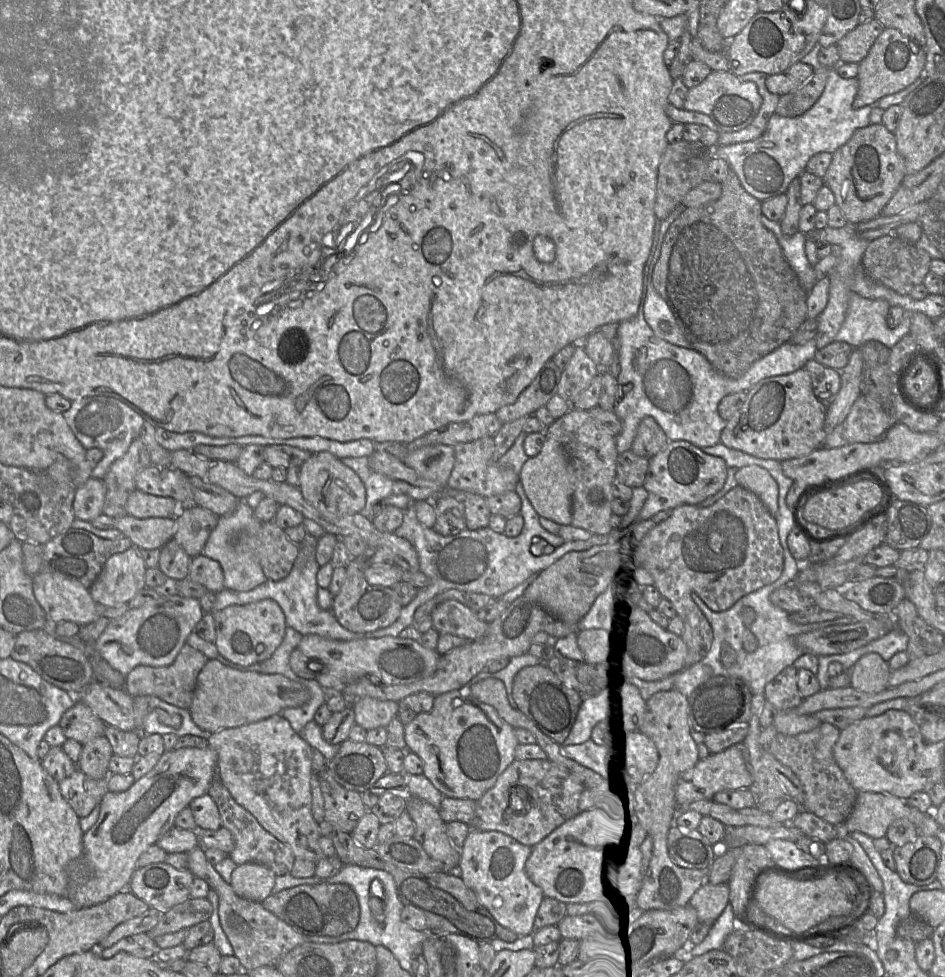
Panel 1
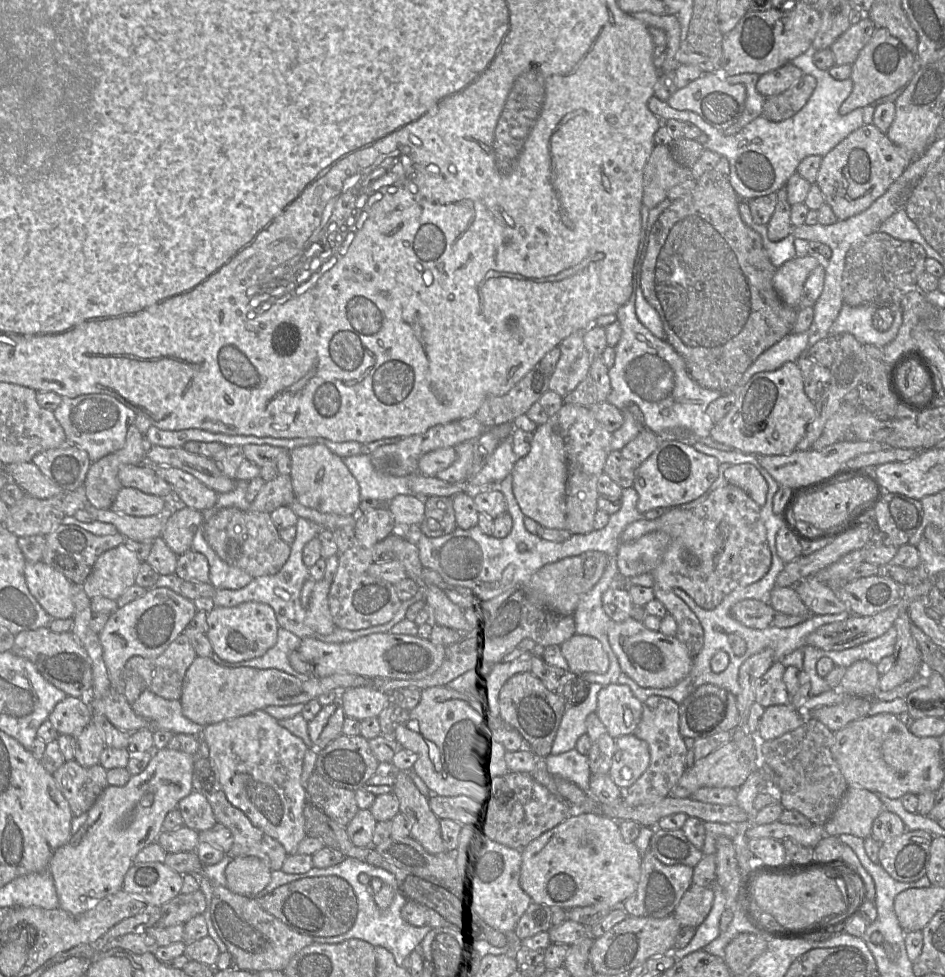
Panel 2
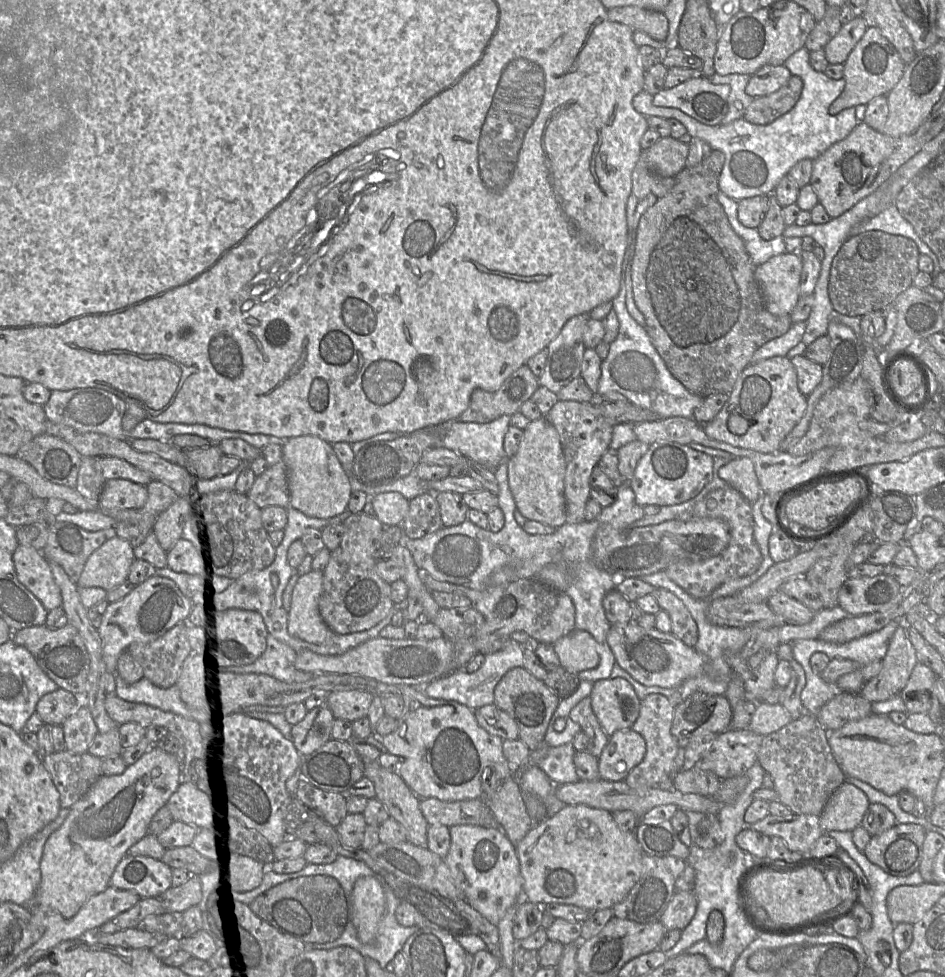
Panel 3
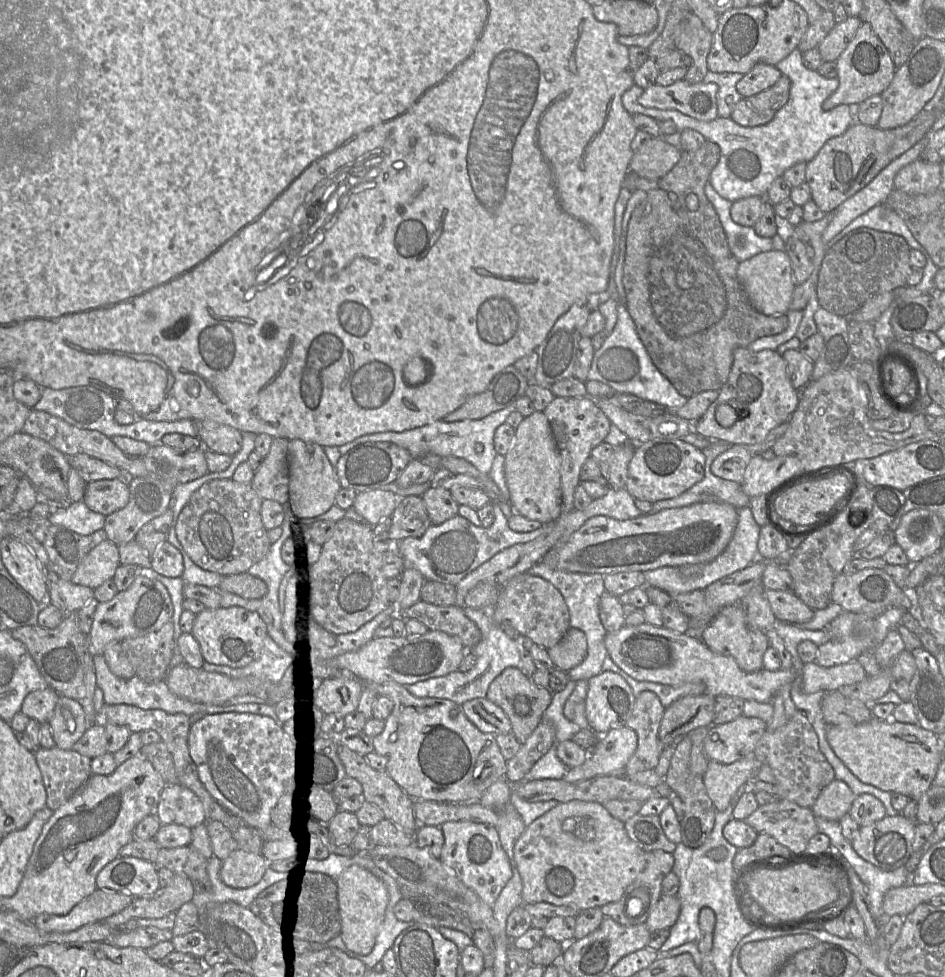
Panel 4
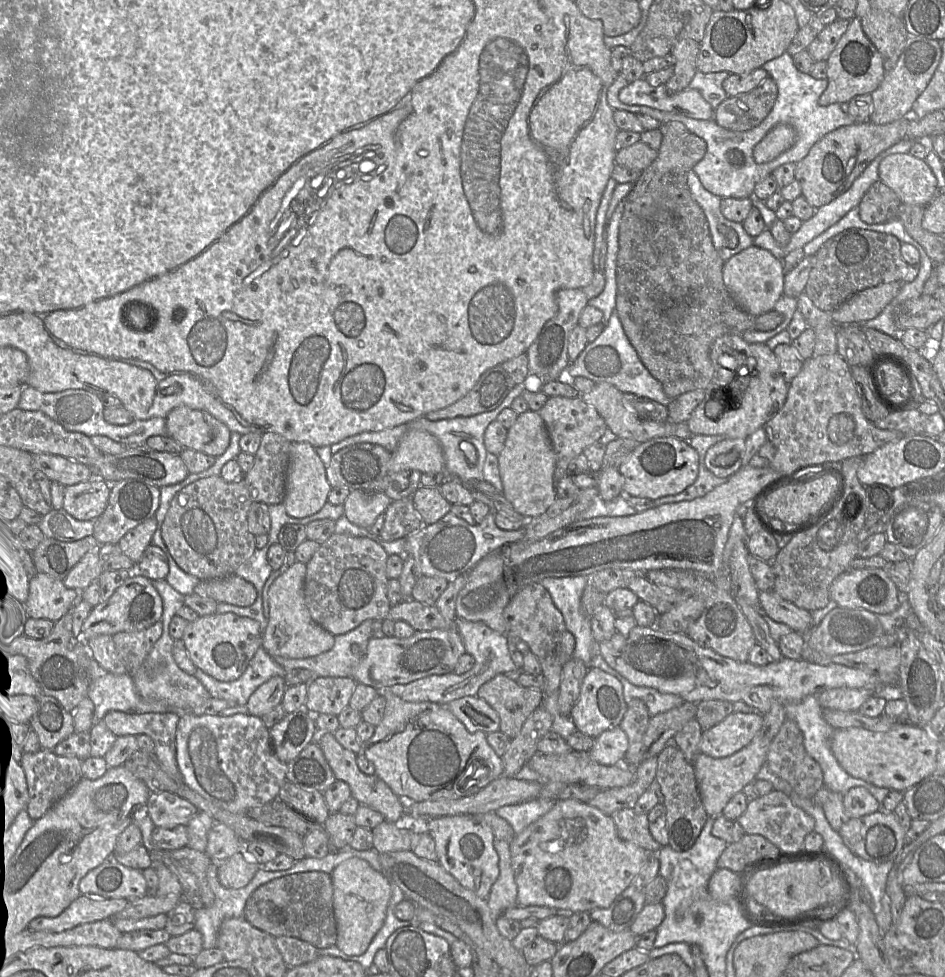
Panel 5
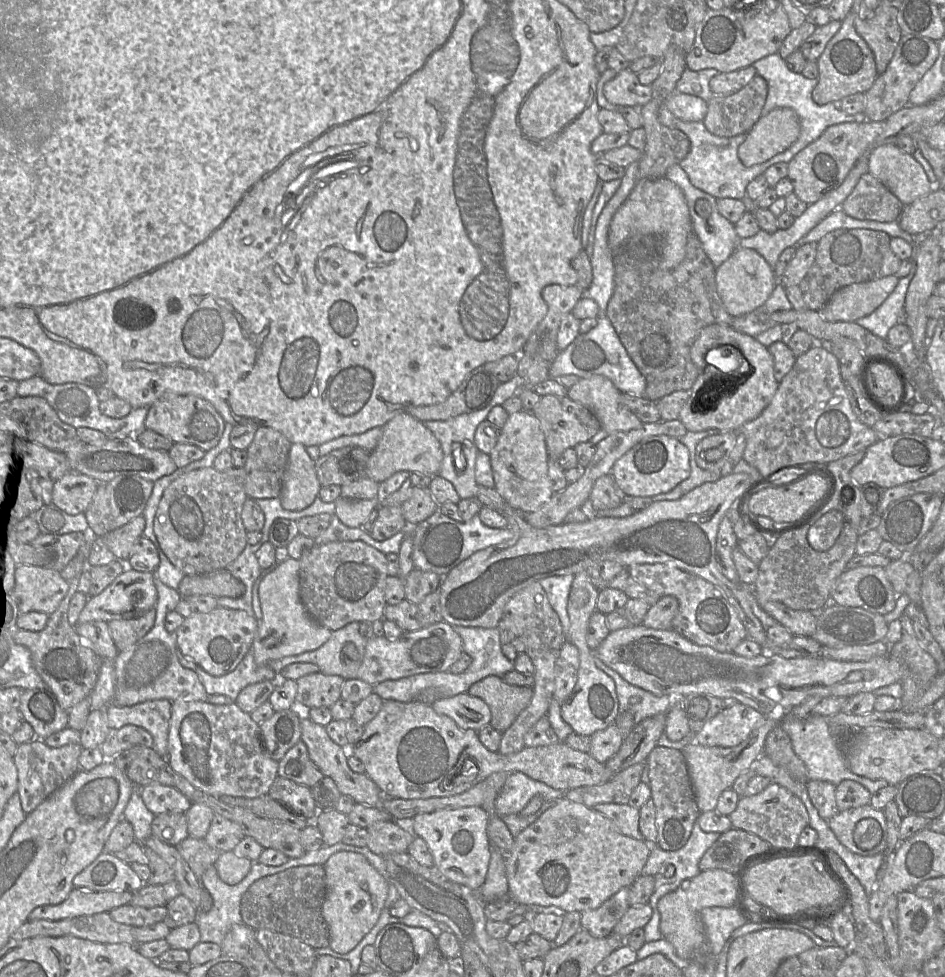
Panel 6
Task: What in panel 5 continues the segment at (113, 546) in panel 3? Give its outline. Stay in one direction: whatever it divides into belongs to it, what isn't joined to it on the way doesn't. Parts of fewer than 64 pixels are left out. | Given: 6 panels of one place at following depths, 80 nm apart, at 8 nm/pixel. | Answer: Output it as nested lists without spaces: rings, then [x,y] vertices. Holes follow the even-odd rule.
[[[97,545],[78,561],[62,581],[68,589],[82,591],[90,586],[103,571],[105,566]]]

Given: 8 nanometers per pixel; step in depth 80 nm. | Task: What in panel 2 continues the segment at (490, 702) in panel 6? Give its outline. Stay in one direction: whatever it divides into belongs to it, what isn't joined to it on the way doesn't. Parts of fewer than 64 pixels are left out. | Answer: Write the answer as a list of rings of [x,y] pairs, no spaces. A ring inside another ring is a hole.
[[[531,671],[512,675],[499,692],[500,720],[509,723],[523,736],[529,749],[540,757],[551,753],[567,704],[550,691]]]

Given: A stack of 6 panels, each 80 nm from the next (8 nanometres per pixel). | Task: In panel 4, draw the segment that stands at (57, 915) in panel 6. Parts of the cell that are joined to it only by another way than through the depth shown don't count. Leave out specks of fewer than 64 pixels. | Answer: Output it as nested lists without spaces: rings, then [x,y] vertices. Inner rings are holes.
[[[97,889],[76,904],[67,914],[40,914],[33,922],[44,932],[71,932],[85,925],[104,921],[128,907],[134,897],[128,893]]]

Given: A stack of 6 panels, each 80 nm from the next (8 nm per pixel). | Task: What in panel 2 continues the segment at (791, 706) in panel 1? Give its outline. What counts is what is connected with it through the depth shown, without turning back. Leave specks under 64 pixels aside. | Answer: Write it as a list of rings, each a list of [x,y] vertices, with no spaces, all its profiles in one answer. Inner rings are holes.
[[[775,661],[767,672],[755,681],[755,701],[763,707],[786,705],[791,696],[783,681],[784,665]]]

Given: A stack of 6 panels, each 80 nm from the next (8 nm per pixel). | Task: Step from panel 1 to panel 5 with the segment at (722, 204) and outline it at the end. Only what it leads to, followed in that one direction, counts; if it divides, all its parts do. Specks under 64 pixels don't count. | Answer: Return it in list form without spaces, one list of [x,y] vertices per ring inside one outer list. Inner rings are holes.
[[[661,124],[662,142],[658,156],[644,170],[624,199],[624,210],[619,227],[617,255],[617,296],[615,312],[623,330],[636,350],[641,362],[658,380],[665,394],[674,399],[694,390],[705,390],[715,375],[710,352],[714,341],[724,335],[741,335],[746,331],[767,332],[777,328],[784,317],[776,311],[753,316],[741,309],[723,282],[725,262],[715,249],[704,210],[693,199],[687,175],[704,157],[706,142],[692,133],[676,134]]]

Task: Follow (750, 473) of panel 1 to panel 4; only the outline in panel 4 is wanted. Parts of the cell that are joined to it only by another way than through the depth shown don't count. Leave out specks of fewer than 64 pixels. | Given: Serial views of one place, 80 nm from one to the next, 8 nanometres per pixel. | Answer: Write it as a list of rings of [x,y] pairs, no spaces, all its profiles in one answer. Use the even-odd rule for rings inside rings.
[[[730,445],[727,450],[715,458],[711,465],[711,471],[719,478],[741,484],[752,457],[748,446]]]

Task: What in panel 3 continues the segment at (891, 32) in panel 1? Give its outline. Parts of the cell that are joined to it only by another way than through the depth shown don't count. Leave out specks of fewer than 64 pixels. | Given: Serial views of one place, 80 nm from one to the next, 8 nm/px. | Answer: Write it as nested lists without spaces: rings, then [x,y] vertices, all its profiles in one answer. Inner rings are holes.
[[[868,27],[862,39],[857,43],[843,63],[845,88],[841,95],[829,107],[829,113],[836,115],[845,109],[866,105],[878,96],[886,96],[900,81],[906,64],[897,50],[876,27]]]

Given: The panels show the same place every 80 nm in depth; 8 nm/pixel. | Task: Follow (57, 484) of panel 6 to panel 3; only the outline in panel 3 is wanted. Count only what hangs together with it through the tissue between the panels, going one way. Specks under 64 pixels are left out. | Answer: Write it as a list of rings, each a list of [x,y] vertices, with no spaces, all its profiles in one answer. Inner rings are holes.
[[[123,479],[107,480],[101,490],[98,507],[101,511],[141,509],[148,498],[145,486]]]

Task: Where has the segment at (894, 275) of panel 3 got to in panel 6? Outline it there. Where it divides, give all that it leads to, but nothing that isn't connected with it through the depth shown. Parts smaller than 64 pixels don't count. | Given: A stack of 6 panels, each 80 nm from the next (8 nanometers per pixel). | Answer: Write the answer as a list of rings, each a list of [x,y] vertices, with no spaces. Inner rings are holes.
[[[838,229],[821,238],[814,264],[798,286],[808,310],[819,311],[843,287],[895,275],[902,260],[892,251],[890,240],[884,232],[867,229]]]

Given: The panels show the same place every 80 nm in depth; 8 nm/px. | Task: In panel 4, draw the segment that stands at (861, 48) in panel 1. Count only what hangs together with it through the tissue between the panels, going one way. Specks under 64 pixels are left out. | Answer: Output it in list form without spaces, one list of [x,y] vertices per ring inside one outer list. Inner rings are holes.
[[[858,16],[848,17],[844,22],[836,24],[817,46],[823,61],[835,62],[852,41],[861,25],[862,21]]]

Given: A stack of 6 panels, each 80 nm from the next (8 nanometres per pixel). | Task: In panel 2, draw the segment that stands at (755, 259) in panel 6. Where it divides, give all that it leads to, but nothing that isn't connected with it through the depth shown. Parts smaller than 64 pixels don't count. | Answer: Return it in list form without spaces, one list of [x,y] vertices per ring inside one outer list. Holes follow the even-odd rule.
[[[795,257],[778,267],[772,284],[779,298],[787,305],[799,308],[803,286],[811,272],[820,265],[818,258]]]

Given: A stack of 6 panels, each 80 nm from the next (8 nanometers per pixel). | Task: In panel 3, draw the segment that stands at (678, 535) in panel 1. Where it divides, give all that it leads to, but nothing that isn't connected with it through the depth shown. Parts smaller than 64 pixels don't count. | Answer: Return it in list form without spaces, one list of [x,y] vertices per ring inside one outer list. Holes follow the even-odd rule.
[[[731,486],[710,491],[693,509],[679,515],[674,520],[688,521],[697,518],[723,520],[729,527],[730,541],[728,545],[721,553],[710,558],[677,560],[664,570],[666,575],[692,597],[700,600],[710,600],[712,592],[723,583],[753,574],[762,562],[762,554],[754,539],[752,511],[752,503]],[[655,588],[651,595],[671,619],[671,634],[690,647],[698,640],[698,627],[690,611],[673,593],[664,588]]]

